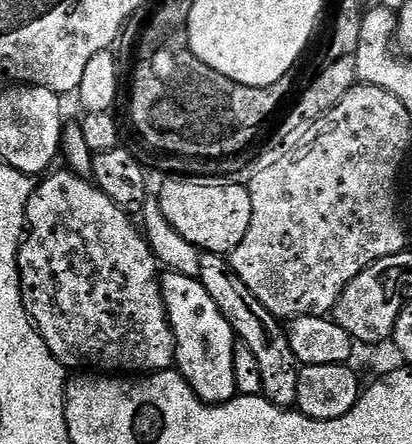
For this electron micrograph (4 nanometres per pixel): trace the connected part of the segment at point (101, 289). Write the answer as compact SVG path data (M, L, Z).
M63 171L45 175L33 187L28 203L26 235L18 258L20 293L28 317L65 369L99 370L104 374L169 371L176 363L176 339L160 289L162 268L151 243L136 229L135 219L106 198L91 179Z

